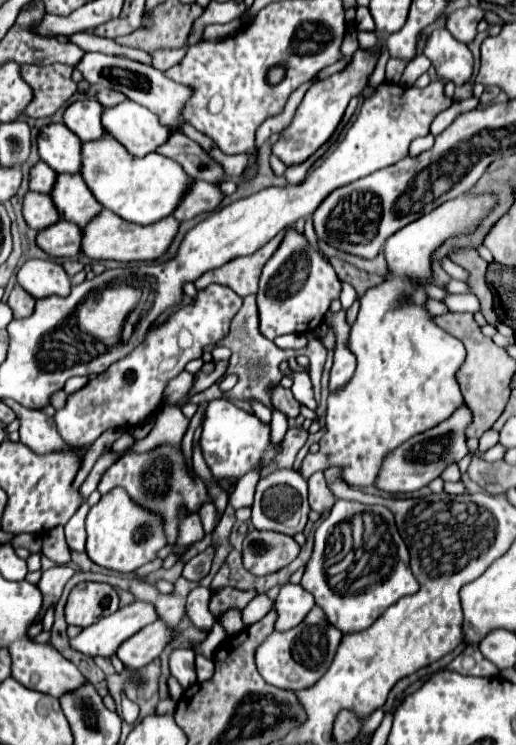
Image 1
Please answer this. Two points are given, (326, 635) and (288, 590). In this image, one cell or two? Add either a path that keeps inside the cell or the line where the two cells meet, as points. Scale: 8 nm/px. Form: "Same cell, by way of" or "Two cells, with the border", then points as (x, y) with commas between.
Two cells, with the border (275, 630), (285, 631), (291, 629), (293, 626), (298, 625), (298, 623), (301, 623), (304, 620), (304, 617), (315, 607), (315, 605)

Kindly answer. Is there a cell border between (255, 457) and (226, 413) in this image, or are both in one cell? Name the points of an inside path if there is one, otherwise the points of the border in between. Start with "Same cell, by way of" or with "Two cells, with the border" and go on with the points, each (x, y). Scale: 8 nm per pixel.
Same cell, by way of (259, 451)

